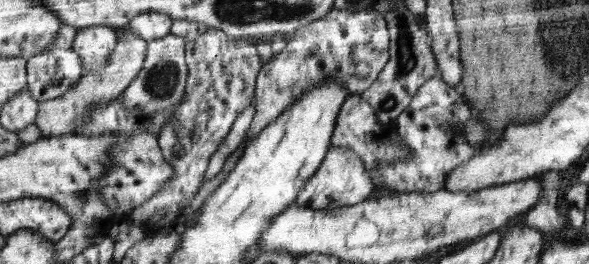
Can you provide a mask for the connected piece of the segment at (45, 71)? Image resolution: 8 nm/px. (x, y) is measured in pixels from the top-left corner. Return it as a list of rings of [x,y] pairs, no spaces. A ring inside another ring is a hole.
[[[60,25],[54,43],[50,43],[40,54],[28,59],[26,64],[28,86],[26,91],[33,94],[38,102],[62,98],[71,86],[78,84],[86,70],[81,63],[80,56],[72,50],[72,41],[76,37],[76,28]]]

